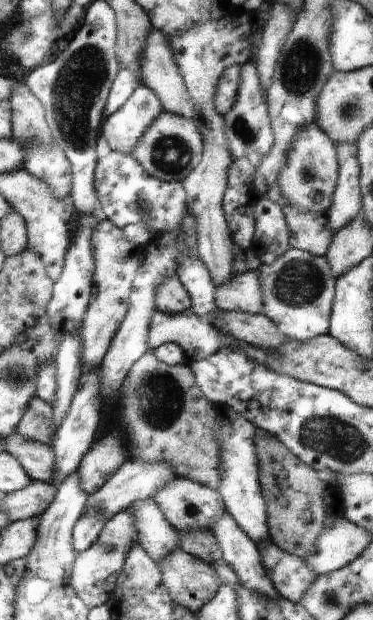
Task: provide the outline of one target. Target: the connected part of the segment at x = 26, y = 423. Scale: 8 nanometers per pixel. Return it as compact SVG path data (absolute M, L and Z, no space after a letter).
M37 396L31 403L31 409L28 410L23 422L19 425L18 431L28 439L54 445L54 435L57 433L54 419L53 405Z

